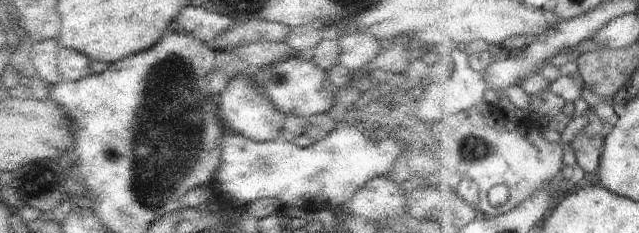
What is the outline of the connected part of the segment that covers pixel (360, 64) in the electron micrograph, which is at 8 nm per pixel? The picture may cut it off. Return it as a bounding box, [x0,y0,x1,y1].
[339,32,381,72]

